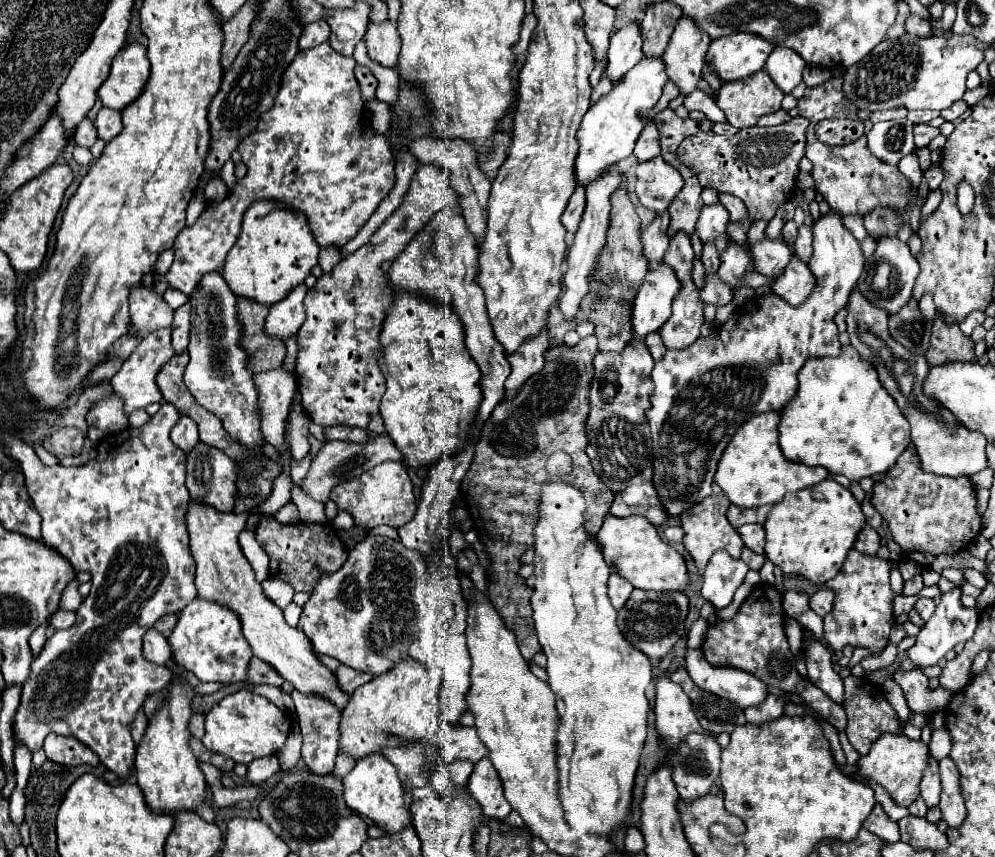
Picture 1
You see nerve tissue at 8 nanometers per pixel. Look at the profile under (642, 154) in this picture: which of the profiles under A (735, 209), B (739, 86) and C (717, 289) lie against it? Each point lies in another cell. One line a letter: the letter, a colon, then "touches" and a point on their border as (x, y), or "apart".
A: apart
B: apart
C: apart

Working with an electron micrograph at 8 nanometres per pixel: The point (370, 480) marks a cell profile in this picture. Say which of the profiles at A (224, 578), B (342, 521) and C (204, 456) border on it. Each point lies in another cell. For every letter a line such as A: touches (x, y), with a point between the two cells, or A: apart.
A: apart
B: touches (349, 513)
C: apart

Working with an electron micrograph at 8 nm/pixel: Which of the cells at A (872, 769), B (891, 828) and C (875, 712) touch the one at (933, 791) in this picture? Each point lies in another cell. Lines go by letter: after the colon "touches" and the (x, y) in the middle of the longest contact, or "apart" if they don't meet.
A: touches (921, 775)
B: apart
C: apart

